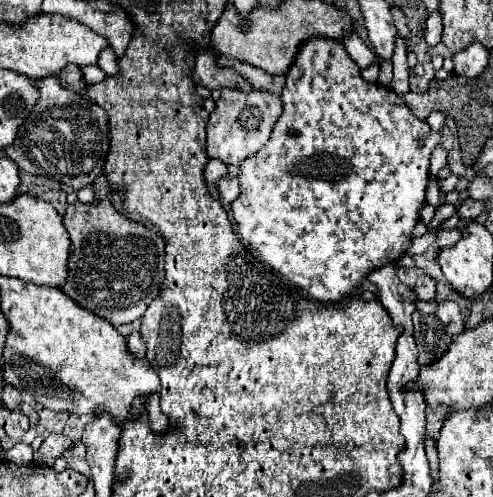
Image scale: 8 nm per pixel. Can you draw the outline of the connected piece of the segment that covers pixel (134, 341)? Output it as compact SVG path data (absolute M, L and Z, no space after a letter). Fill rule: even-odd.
M134 332L130 338L126 338L126 342L128 342L128 350L130 350L134 356L146 354L146 346L144 346L144 340L142 340L142 334L140 334L140 332Z

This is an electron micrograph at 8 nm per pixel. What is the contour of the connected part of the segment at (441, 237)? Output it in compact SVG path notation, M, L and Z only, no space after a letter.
M452 228L452 230L442 230L438 234L438 244L440 246L454 246L460 240L460 230Z

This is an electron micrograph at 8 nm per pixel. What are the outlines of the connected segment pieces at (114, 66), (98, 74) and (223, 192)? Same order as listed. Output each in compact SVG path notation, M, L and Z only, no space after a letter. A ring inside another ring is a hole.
M104 48L104 52L100 52L100 62L98 62L98 66L100 66L108 76L118 70L118 58L116 58L116 54L112 52L112 48Z
M84 66L84 68L80 68L80 72L82 72L82 78L86 84L96 84L106 78L106 74L98 66Z
M232 176L220 178L220 180L218 180L218 186L220 186L220 202L222 202L224 206L230 206L230 202L240 196L238 178L232 178Z

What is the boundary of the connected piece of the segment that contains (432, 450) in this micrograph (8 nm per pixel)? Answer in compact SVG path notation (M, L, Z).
M425 439L425 451L429 461L431 478L436 481L438 479L438 454L435 443L430 439Z

